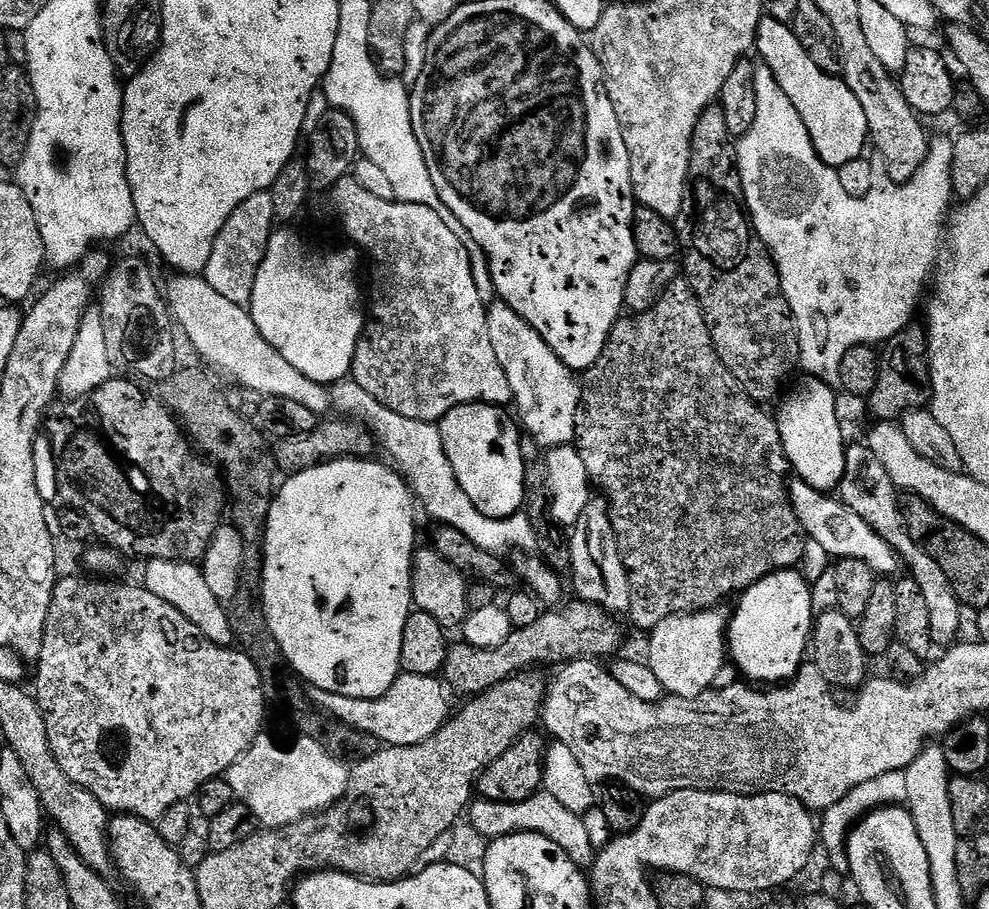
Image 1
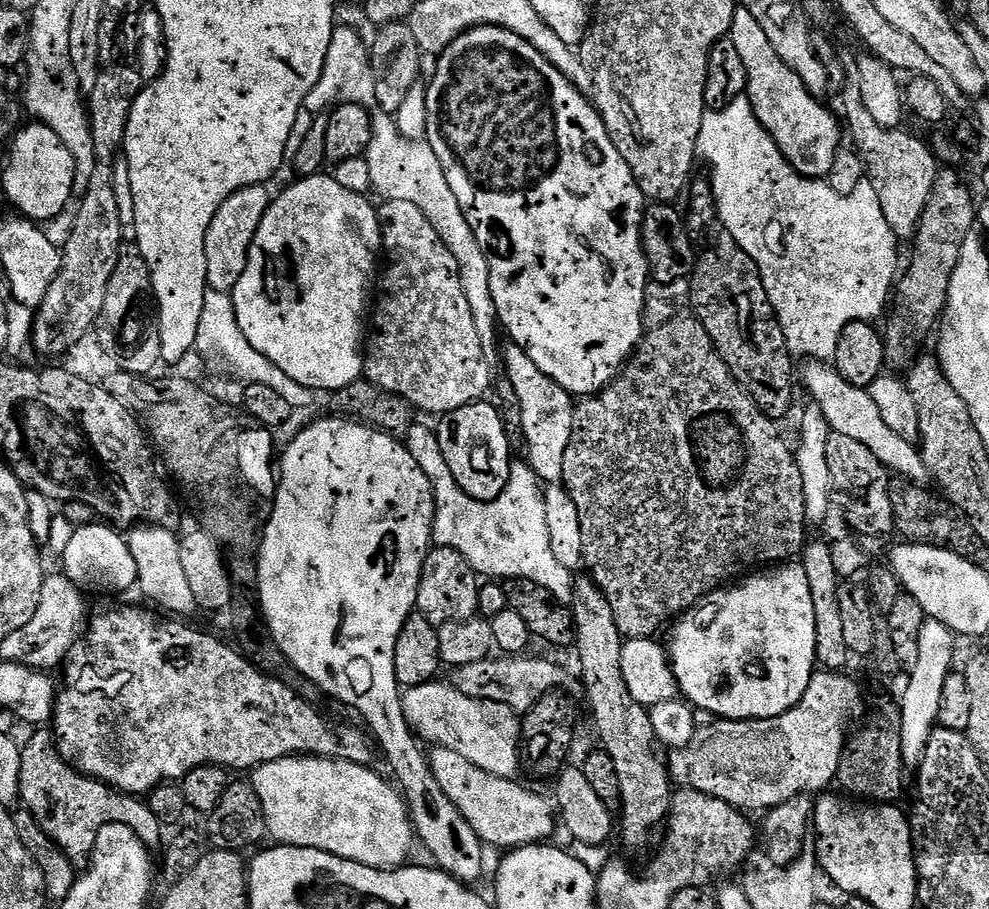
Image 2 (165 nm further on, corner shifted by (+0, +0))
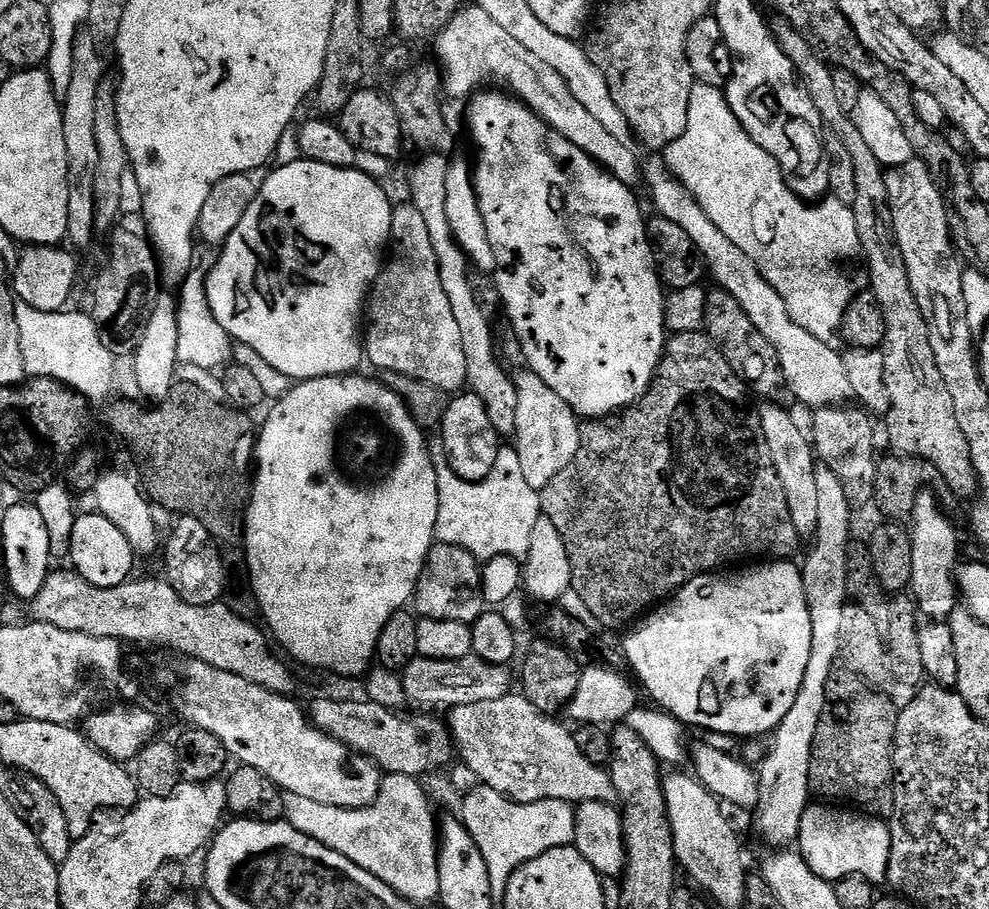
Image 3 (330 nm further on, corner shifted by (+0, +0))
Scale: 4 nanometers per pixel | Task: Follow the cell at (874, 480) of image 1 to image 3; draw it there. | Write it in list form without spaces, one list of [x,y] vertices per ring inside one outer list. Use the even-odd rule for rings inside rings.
[[[859,406],[817,408],[810,427],[810,439],[823,467],[838,474],[849,505],[873,503],[876,495],[876,436],[872,433],[869,413]]]

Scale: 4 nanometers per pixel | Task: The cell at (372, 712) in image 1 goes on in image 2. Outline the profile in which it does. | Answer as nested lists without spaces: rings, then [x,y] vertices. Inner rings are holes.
[[[440,683],[414,686],[403,693],[408,727],[421,741],[429,740],[429,745],[454,750],[454,754],[462,754],[466,762],[474,762],[474,766],[498,778],[517,779],[521,775],[520,760],[522,764],[522,720],[518,713],[505,704],[470,698],[451,683]]]

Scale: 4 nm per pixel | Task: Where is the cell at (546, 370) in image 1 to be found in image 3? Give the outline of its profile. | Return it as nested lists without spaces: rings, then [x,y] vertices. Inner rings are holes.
[[[531,370],[515,373],[516,389],[518,390],[518,422],[516,423],[516,435],[514,447],[518,458],[522,462],[522,474],[526,483],[536,489],[545,488],[566,466],[570,466],[572,459],[578,454],[580,445],[580,426],[571,406],[562,402],[538,374]]]

